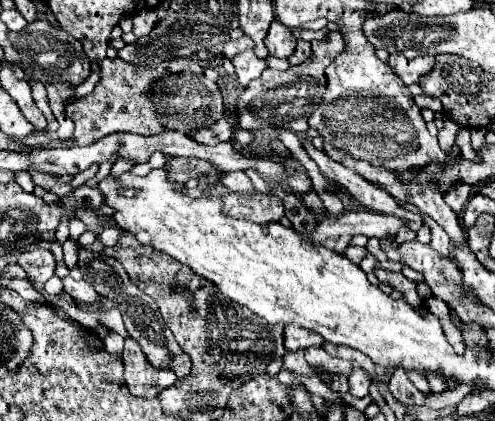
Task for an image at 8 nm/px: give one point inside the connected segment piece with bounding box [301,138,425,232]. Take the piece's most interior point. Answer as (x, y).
(366, 193)

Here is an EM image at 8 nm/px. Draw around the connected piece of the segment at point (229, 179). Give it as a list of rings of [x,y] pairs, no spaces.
[[[227,172],[221,176],[221,184],[231,190],[231,192],[239,192],[239,194],[249,194],[253,190],[253,184],[249,180],[249,176],[245,172]]]

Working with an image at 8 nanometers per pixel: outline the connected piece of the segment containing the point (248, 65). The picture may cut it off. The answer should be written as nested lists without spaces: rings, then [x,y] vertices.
[[[243,50],[237,56],[231,58],[235,70],[237,70],[237,80],[241,86],[247,86],[251,80],[259,78],[261,72],[265,70],[265,60],[259,60],[259,56],[255,56],[253,50]]]

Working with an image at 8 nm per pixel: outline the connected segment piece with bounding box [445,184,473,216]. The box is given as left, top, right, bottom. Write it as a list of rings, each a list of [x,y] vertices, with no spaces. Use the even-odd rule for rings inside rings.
[[[461,184],[461,188],[455,188],[453,192],[447,192],[447,194],[445,194],[445,204],[459,216],[461,210],[463,210],[463,206],[467,204],[471,192],[473,192],[473,186]]]

